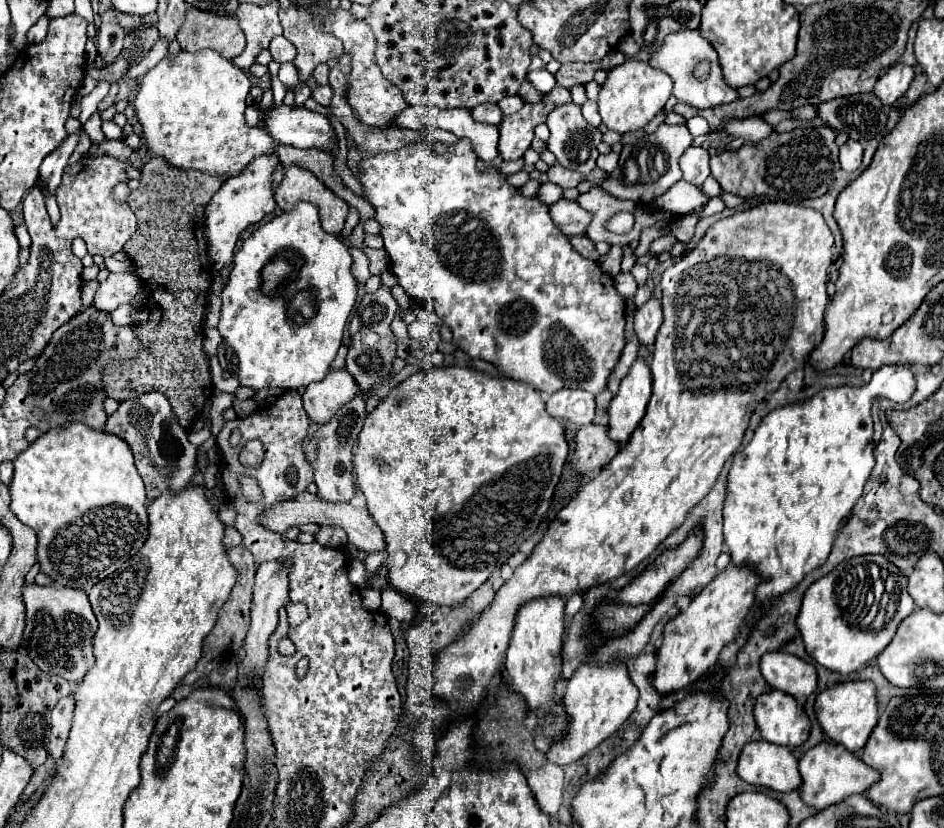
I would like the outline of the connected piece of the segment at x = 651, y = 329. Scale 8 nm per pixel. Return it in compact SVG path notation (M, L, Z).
M652 298L640 310L636 310L636 314L634 314L634 332L636 332L642 346L648 348L648 346L654 344L660 324L662 324L660 300Z

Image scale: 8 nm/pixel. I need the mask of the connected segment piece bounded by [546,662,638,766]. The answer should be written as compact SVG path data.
M624 662L616 666L580 666L566 686L566 694L562 698L566 728L562 738L550 744L546 752L548 762L564 766L588 754L626 722L626 718L636 708L636 700L638 688L630 682Z

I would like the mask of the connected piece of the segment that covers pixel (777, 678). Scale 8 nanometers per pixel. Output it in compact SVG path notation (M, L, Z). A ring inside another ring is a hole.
M770 652L762 658L762 676L766 682L782 692L788 692L796 700L806 700L818 684L816 668L802 658L786 652Z

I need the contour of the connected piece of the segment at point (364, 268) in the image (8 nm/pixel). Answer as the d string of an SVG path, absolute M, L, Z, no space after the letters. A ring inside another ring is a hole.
M354 248L350 250L352 254L352 272L354 272L354 278L360 280L360 284L364 284L368 278L370 278L370 270L368 270L368 258L364 256L362 250Z

